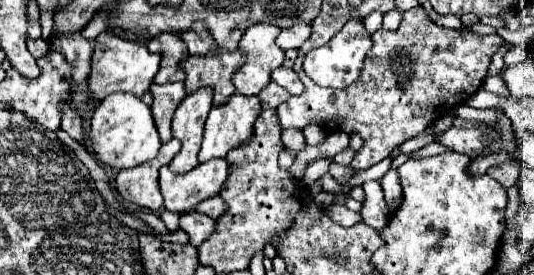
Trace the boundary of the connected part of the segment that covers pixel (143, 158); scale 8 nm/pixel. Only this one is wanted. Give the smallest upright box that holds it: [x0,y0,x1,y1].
[90,92,160,170]

